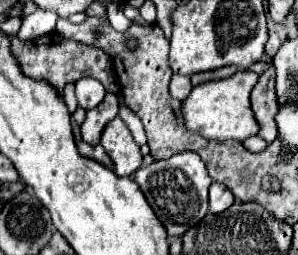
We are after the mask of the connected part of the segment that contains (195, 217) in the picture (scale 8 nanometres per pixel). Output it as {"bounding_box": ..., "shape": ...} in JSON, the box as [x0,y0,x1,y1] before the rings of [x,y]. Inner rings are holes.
{"bounding_box":[134,151,212,237],"shape":[[[184,151],[170,159],[154,161],[148,167],[136,171],[134,181],[140,185],[156,217],[162,221],[170,237],[182,237],[192,225],[196,225],[208,213],[208,187],[212,183],[204,161],[198,153]]]}

